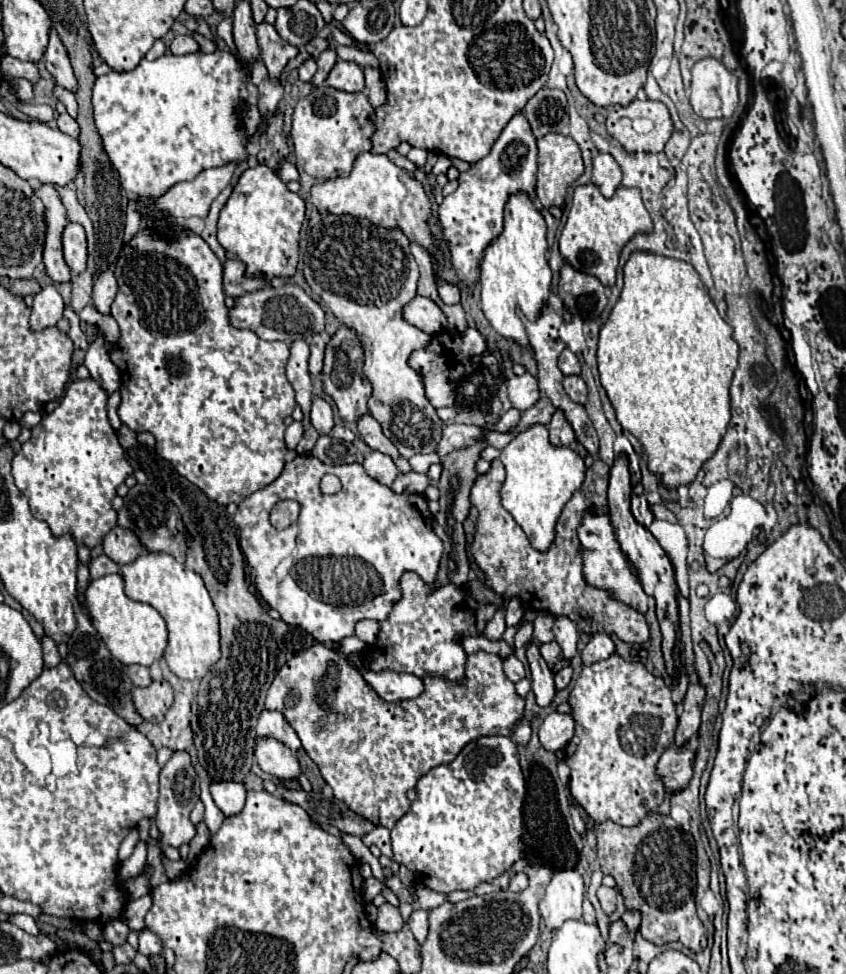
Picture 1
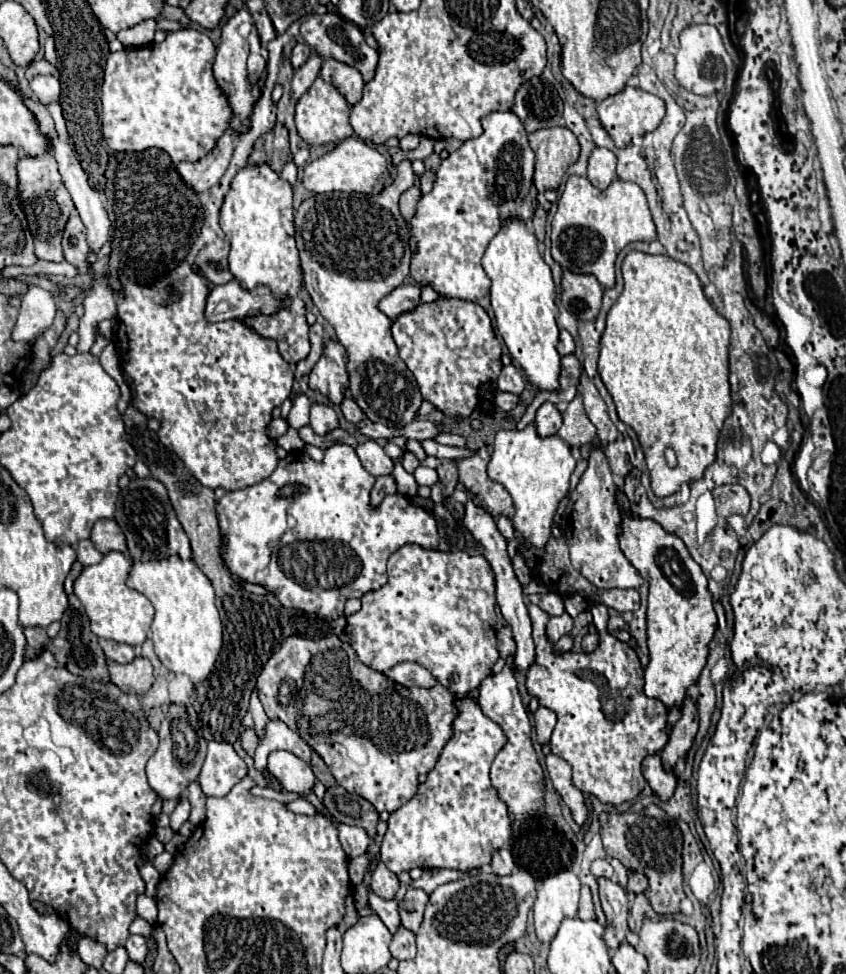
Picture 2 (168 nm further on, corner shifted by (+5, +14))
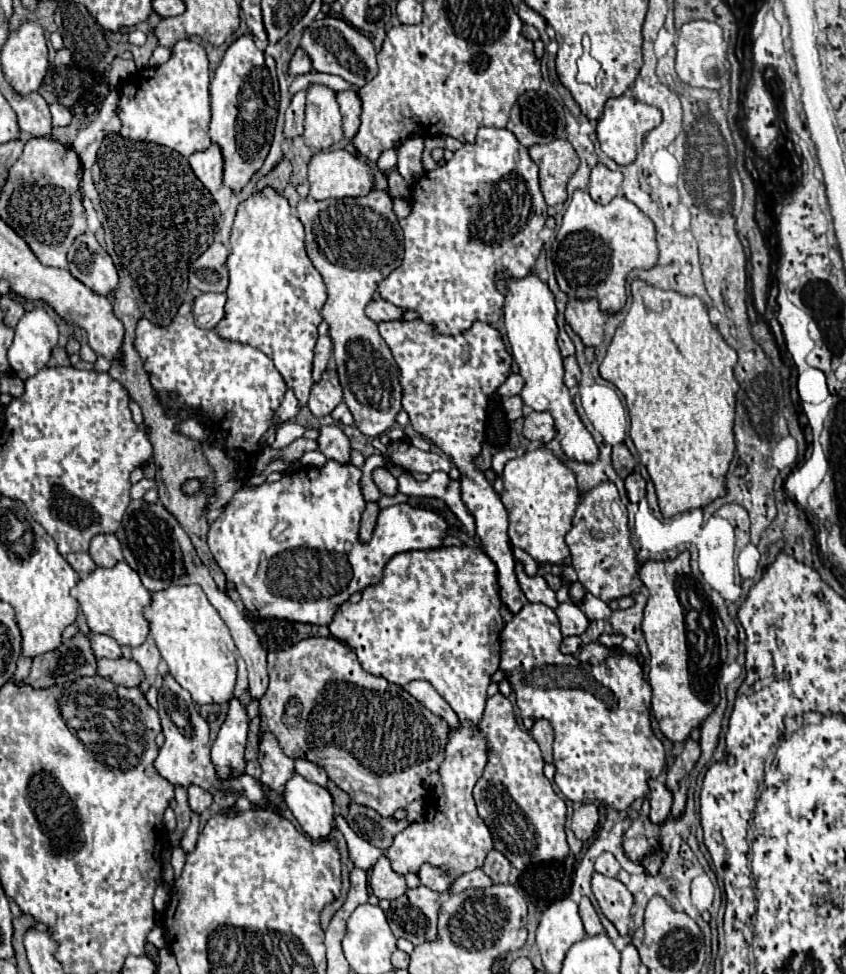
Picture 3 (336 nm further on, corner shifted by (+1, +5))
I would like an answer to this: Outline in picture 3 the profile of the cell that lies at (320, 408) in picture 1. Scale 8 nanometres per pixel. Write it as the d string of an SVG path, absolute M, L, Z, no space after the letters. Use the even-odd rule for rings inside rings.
M321 426L321 428L319 428L317 444L319 444L319 450L321 450L329 460L335 460L335 462L341 462L341 464L349 462L351 446L349 446L349 440L347 440L347 436L341 432L339 426Z

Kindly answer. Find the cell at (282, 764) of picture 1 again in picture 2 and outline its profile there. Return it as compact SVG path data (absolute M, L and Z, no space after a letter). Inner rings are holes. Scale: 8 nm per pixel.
M273 751L269 753L269 773L277 777L285 791L305 793L311 791L315 783L315 775L309 767L309 763L301 761L297 755L289 751Z

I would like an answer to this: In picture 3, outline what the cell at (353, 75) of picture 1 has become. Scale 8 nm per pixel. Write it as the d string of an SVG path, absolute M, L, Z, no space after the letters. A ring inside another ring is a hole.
M339 92L337 94L341 114L343 114L343 136L353 140L359 130L359 116L361 116L361 100L355 92Z

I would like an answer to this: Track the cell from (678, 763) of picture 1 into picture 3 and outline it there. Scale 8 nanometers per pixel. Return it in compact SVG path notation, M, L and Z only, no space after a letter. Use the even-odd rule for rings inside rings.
M649 780L649 800L651 800L651 812L649 812L649 820L653 824L663 824L671 812L671 802L673 796L671 792L665 788L665 784L661 784L659 780Z

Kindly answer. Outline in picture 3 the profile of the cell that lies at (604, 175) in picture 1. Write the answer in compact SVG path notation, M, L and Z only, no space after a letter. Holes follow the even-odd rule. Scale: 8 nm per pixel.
M597 164L591 170L591 182L589 182L589 194L597 204L609 204L621 188L623 174L613 172L603 164Z

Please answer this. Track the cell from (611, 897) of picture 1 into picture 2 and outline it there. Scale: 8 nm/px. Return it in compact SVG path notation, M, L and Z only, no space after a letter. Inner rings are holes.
M597 859L597 861L591 865L591 875L593 875L595 879L599 879L599 877L605 877L605 879L611 879L611 881L617 879L617 877L615 877L615 871L613 871L613 867L609 865L607 859Z

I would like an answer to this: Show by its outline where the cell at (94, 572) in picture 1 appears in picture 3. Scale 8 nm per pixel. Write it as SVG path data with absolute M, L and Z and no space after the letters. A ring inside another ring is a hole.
M71 552L71 554L65 556L65 560L81 576L85 576L85 574L89 574L89 572L95 570L95 562L91 560L91 556L87 552Z

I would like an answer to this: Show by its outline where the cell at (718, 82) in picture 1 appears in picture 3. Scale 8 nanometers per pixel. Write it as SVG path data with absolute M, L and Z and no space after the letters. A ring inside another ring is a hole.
M691 20L685 22L677 32L677 58L675 70L677 76L695 88L713 88L721 90L729 82L729 62L727 62L727 44L723 32L715 22L709 20Z

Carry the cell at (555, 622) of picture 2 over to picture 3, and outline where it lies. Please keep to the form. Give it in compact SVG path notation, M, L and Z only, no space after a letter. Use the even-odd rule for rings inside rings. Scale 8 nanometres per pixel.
M571 600L563 602L557 606L557 616L559 616L559 622L561 622L561 632L563 636L575 636L575 634L583 634L589 626L589 620L587 616L581 612L579 606L575 606Z

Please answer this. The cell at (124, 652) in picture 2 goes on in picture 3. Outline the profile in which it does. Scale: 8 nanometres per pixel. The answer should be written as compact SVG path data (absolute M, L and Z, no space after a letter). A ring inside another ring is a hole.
M91 634L91 646L95 658L121 658L121 646L105 634Z

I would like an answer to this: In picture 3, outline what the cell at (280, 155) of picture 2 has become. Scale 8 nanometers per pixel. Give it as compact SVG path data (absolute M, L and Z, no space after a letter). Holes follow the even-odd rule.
M281 160L265 178L259 180L257 190L263 190L263 188L271 186L275 192L283 194L285 186L289 184L289 176L291 176L291 164L289 164L289 160Z

